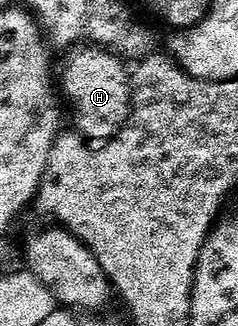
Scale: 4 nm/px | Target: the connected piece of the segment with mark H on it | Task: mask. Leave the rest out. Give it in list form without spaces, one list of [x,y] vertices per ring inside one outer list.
[[[91,44],[75,47],[67,58],[60,86],[72,108],[73,129],[90,142],[111,141],[128,122],[132,111],[130,76],[123,59]]]

